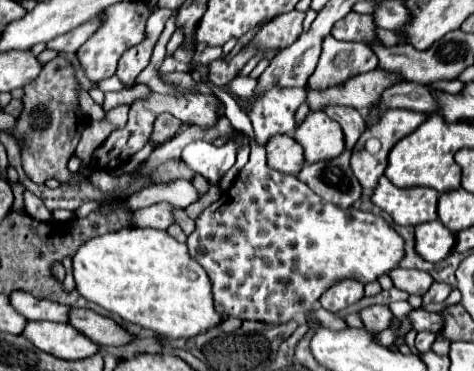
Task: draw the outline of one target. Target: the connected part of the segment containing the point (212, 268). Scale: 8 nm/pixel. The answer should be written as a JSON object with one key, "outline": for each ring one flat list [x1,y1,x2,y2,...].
{"outline":[[225,92,217,98,225,104,225,116,233,128,249,136,249,162,241,168,235,184,229,188,229,198,223,196,211,204,199,218,195,232,187,238,189,254,205,268,213,282,215,308,225,316,241,320,259,320,267,324,285,324,289,320,301,320,309,314,321,294,339,280,353,278,361,284,375,282,379,276,389,274,405,256,405,240,381,218,371,212,355,208,337,208,313,194,309,186,289,174,281,174,267,166,265,148,257,146,253,128,239,104]]}

